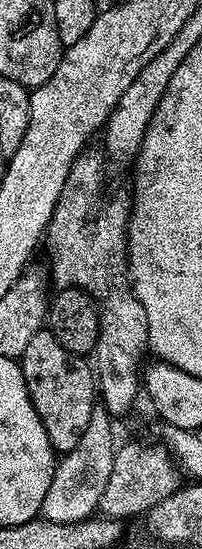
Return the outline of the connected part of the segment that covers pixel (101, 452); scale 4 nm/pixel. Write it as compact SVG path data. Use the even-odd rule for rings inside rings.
M95 407L89 418L89 426L85 426L85 434L81 434L77 446L58 457L55 473L49 482L49 494L45 494L42 519L53 522L81 522L96 515L101 493L109 483L109 473L113 470L113 458L117 447L111 424L113 417L107 413L106 408Z

